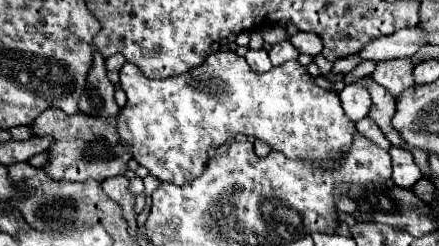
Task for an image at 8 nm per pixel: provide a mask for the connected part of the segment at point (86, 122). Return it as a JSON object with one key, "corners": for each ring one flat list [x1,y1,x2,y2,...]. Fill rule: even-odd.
{"corners":[[45,110,33,124,35,136,53,136,53,146,49,148,49,164,45,166,45,172,53,180,73,180,73,182,85,182,89,178,103,182,111,176,125,174,127,162,131,158,129,146,121,144,117,134,117,118,93,118,87,114,65,114,63,110]]}

